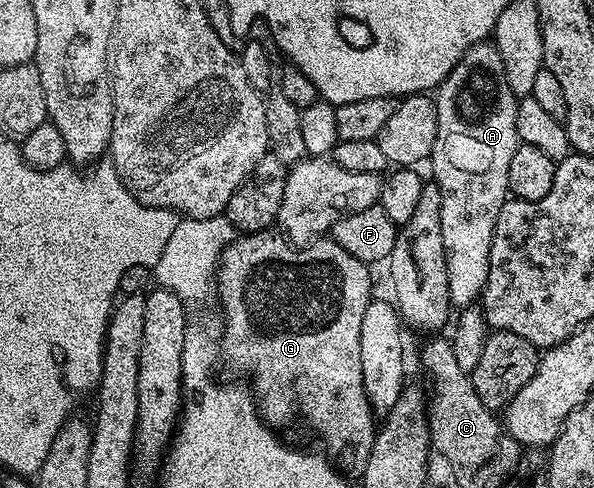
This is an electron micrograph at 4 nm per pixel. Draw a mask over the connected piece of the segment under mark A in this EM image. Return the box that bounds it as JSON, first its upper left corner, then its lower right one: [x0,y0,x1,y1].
[428,41,519,307]

